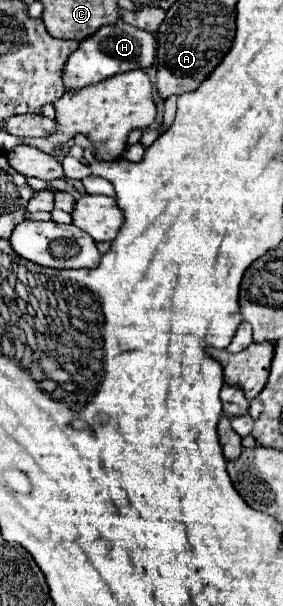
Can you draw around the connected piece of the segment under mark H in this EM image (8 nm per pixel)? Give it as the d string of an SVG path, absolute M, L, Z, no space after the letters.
M114 23L114 25L104 25L98 29L98 33L90 35L88 39L80 41L78 49L68 57L62 73L62 81L66 91L80 91L88 85L96 85L116 73L140 69L140 67L150 67L156 55L156 39L152 33L136 29L126 23Z

